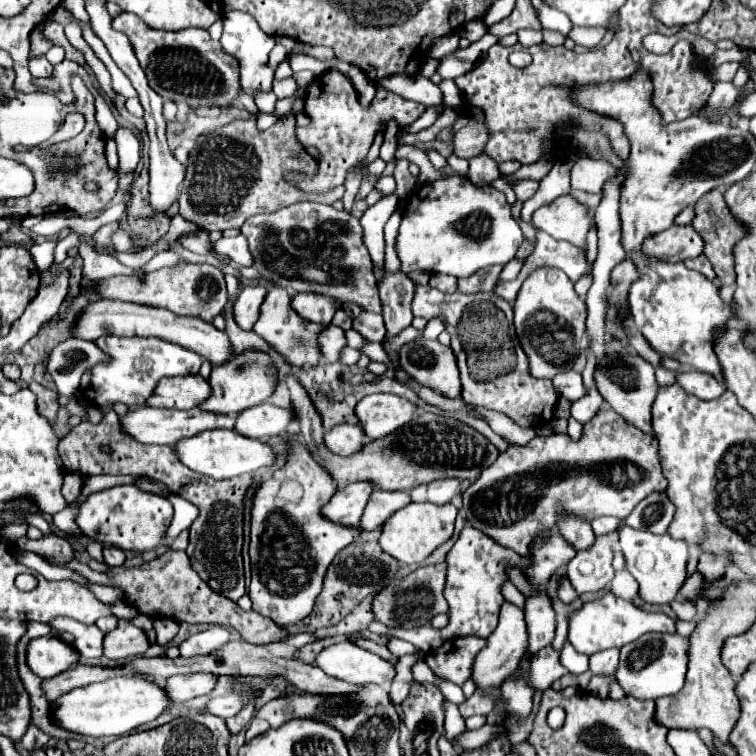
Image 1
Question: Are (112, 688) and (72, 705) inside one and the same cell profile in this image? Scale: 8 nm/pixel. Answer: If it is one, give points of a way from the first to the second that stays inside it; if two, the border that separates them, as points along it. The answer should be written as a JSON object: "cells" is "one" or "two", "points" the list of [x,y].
{"cells":"one","points":[[93,697]]}

